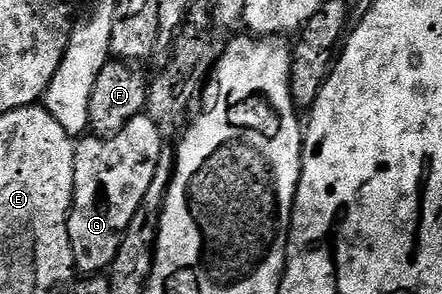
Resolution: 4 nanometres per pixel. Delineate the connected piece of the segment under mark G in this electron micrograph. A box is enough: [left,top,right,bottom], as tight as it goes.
[68,115,165,275]

